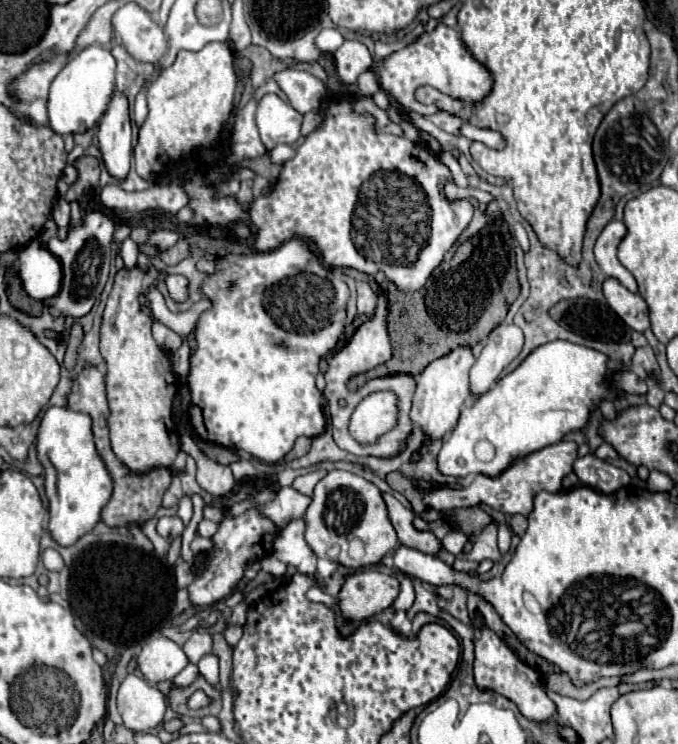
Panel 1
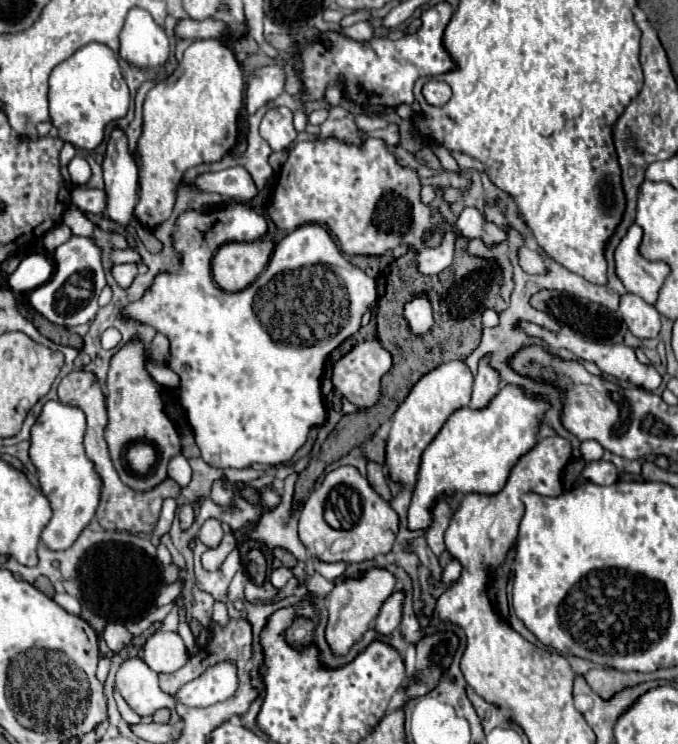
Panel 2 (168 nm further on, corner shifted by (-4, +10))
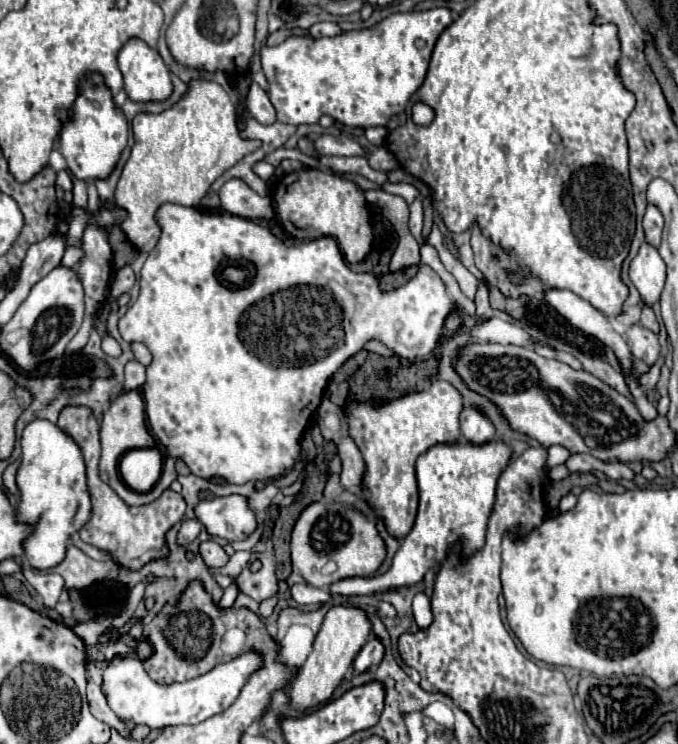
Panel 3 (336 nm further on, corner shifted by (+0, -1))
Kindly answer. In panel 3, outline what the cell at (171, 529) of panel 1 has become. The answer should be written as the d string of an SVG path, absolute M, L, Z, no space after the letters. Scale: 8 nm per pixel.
M196 519L184 521L182 527L180 527L180 531L178 531L178 543L180 543L180 545L188 545L190 541L194 541L194 539L198 537L200 529L202 529L202 525L200 525Z

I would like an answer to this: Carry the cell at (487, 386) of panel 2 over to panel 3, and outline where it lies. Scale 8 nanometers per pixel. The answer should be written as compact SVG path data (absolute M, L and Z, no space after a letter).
M466 407L460 413L460 429L464 439L474 445L484 445L496 439L494 425L488 421L488 417L472 407Z

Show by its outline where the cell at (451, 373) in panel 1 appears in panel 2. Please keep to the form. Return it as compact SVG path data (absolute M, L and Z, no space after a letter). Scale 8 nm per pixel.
M452 360L450 364L440 364L434 372L428 372L418 380L418 384L410 390L410 396L398 406L396 414L392 416L390 436L386 444L386 472L392 480L406 484L414 484L418 476L418 468L422 462L422 452L426 446L436 438L448 416L470 404L472 394L472 372L466 362Z

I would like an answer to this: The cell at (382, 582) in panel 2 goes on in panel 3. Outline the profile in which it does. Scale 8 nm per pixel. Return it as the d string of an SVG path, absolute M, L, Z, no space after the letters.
M340 605L332 607L324 617L320 633L316 635L312 653L308 655L306 663L300 667L292 687L288 691L290 707L296 711L306 711L306 709L316 707L320 703L326 703L332 697L334 689L340 685L340 681L350 671L354 657L358 655L358 651L362 649L362 645L370 637L370 629L372 629L372 625L362 609L340 607Z

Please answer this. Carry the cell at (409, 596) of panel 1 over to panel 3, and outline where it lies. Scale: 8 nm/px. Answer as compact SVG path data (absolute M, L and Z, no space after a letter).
M368 639L364 643L364 647L360 649L360 653L356 655L354 659L354 665L352 665L352 675L360 675L364 671L368 671L370 667L376 667L384 657L384 647L378 639Z

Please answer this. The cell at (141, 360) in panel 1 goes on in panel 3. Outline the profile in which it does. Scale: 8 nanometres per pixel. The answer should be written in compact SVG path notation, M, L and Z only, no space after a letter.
M130 391L130 393L124 393L120 395L112 405L110 409L104 413L104 419L102 419L102 429L100 429L100 441L102 441L102 455L100 455L100 479L106 481L106 475L108 475L108 485L116 491L116 495L126 503L126 505L146 505L146 503L152 503L154 499L158 499L168 487L170 483L176 479L176 469L174 469L174 461L168 457L164 461L164 469L162 469L162 477L158 479L158 483L148 491L148 493L134 493L120 477L120 471L118 471L118 463L122 459L122 455L126 451L132 451L132 449L144 449L144 447L154 447L154 439L152 435L148 433L148 427L146 427L146 413L144 413L144 399L138 391Z

